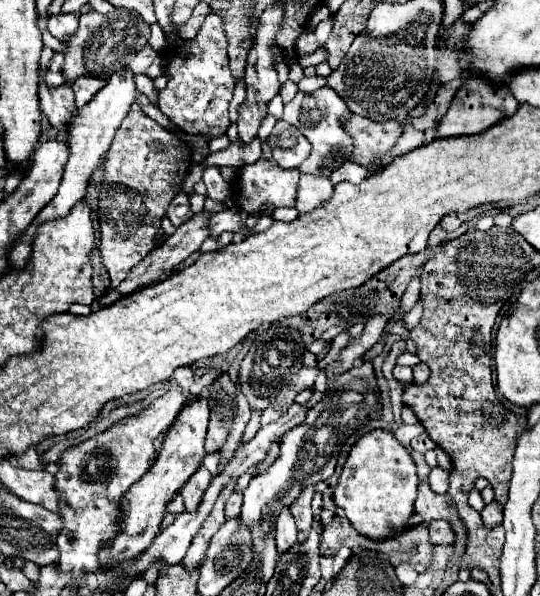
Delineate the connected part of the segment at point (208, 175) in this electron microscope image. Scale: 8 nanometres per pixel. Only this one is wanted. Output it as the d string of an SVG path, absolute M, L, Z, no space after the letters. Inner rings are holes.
M206 167L204 171L204 185L206 185L206 195L212 201L226 201L232 195L230 183L226 183L218 171L218 167Z

